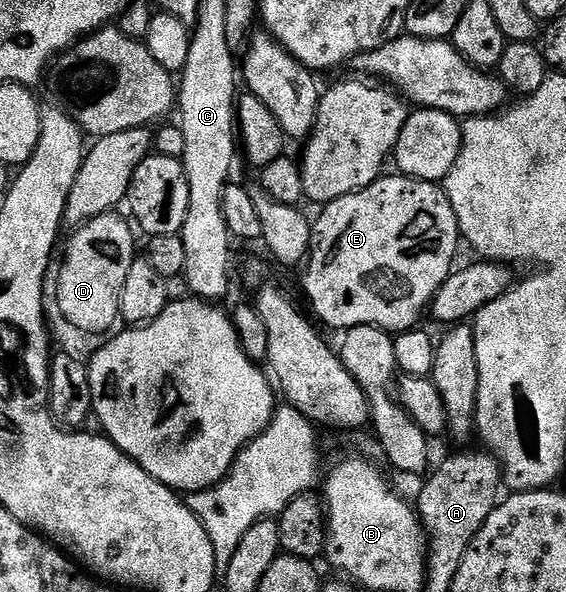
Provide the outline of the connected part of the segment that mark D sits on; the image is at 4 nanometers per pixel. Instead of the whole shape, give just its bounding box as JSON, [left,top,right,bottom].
[58,213,136,335]

